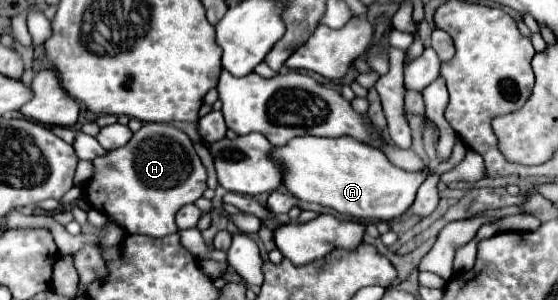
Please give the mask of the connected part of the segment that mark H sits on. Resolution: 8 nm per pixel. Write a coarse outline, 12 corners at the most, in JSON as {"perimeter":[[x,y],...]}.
{"perimeter":[[143,124],[95,158],[83,196],[163,238],[207,190],[189,136]]}

